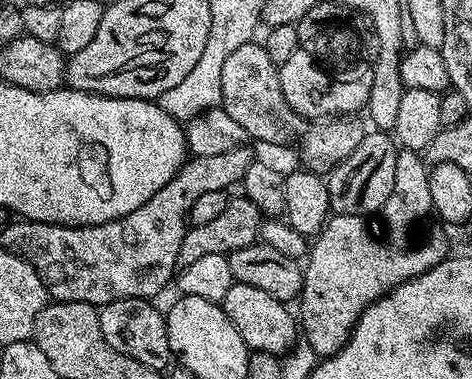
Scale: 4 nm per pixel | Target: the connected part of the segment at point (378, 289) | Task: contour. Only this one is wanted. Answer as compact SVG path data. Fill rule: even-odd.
M333 213L315 235L302 266L304 283L298 299L298 326L303 341L308 342L321 359L329 358L343 348L367 306L403 282L422 276L422 272L430 272L430 268L450 254L448 242L440 234L426 239L421 246L395 250L379 242L364 222L367 221L358 215Z

